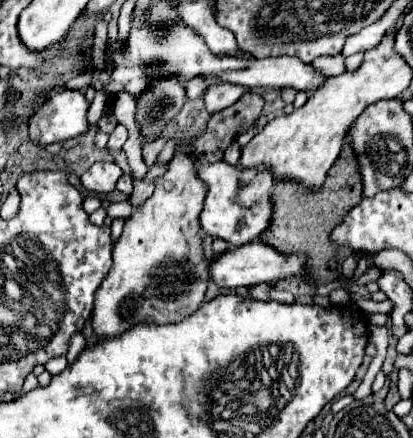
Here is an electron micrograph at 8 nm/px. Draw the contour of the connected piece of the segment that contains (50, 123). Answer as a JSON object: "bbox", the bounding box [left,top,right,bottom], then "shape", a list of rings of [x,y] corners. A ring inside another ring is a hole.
{"bbox":[28,90,90,146],"shape":[[[80,90],[54,92],[28,120],[30,140],[38,146],[66,142],[88,132],[90,102]]]}

